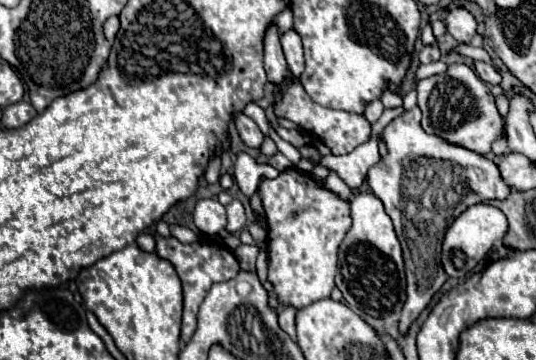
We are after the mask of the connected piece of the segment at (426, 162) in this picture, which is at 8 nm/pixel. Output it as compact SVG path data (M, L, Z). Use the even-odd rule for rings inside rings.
M419 106L395 118L389 126L385 126L379 138L387 144L387 156L381 158L375 166L371 166L367 174L367 184L375 192L375 196L383 202L387 214L393 220L397 238L403 246L405 272L407 272L407 302L401 312L399 330L407 332L411 322L421 314L421 310L431 302L435 292L447 280L441 268L441 242L447 226L469 206L487 200L505 200L511 194L511 186L501 178L497 164L483 154L457 146L457 162L453 162L449 152L451 144L445 142L443 138L437 138L435 134L427 134L421 128ZM455 172L457 172L457 190L455 186L451 186Z

